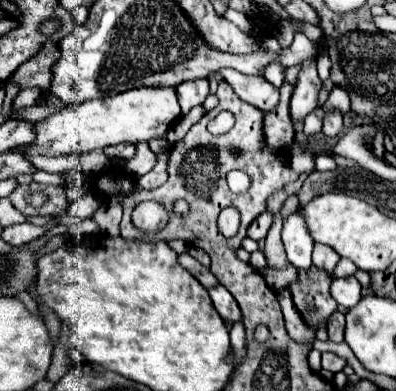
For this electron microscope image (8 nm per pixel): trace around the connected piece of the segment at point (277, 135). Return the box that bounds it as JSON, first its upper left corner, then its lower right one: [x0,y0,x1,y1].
[264,66,298,148]

